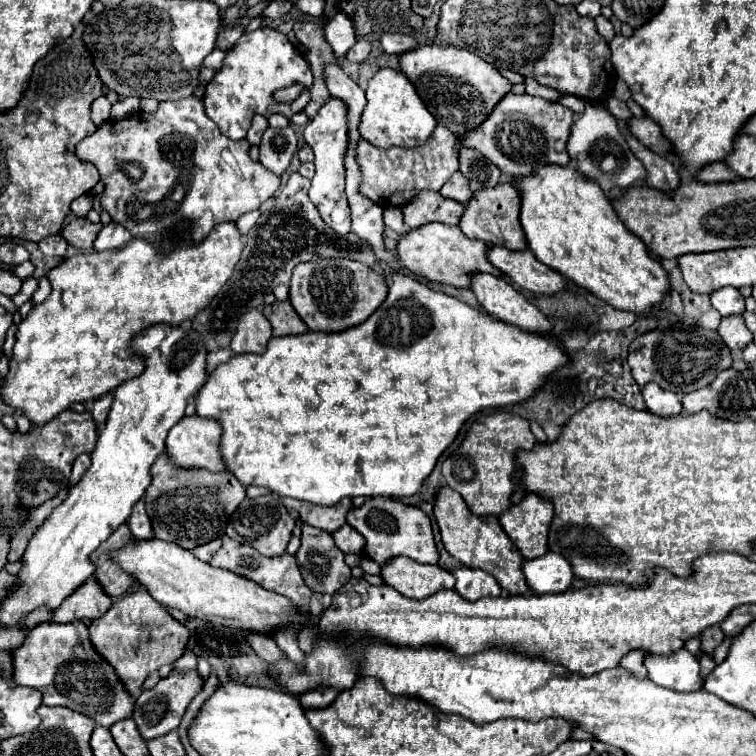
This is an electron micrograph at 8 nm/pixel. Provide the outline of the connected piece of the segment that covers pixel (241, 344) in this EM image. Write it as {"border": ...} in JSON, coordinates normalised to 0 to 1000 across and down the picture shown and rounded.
{"border":[[[343,409],[327,411],[306,448],[308,467],[348,467],[353,451],[358,448],[358,427],[348,419]]]}

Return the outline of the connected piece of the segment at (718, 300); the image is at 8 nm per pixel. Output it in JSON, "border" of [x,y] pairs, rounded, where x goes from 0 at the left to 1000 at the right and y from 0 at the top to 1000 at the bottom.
{"border":[[[959,380],[940,388],[940,403],[951,411],[954,419],[980,417],[985,411],[983,390],[978,388],[978,382],[970,382],[970,380]]]}

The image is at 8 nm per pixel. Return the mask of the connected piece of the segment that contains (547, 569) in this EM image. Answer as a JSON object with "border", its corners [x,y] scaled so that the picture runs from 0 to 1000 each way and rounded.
{"border":[[[721,731],[710,739],[692,745],[692,761],[708,787],[739,784],[755,776],[758,755],[750,739],[739,731]]]}

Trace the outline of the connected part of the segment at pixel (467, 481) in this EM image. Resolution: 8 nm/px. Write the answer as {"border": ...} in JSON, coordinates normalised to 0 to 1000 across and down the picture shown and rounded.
{"border":[[[668,544],[634,549],[623,560],[604,599],[586,610],[586,631],[597,647],[610,652],[628,681],[663,681],[676,671],[673,657],[681,644],[681,639],[676,636],[676,628],[681,623],[679,602],[684,594],[702,594],[708,586],[710,583],[700,567],[697,554]]]}

